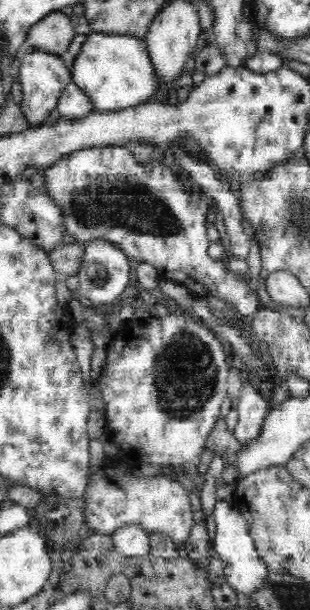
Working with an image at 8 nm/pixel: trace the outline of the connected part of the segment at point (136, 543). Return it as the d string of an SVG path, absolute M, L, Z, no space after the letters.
M127 525L111 535L113 548L123 556L140 557L150 553L150 535L138 525Z

